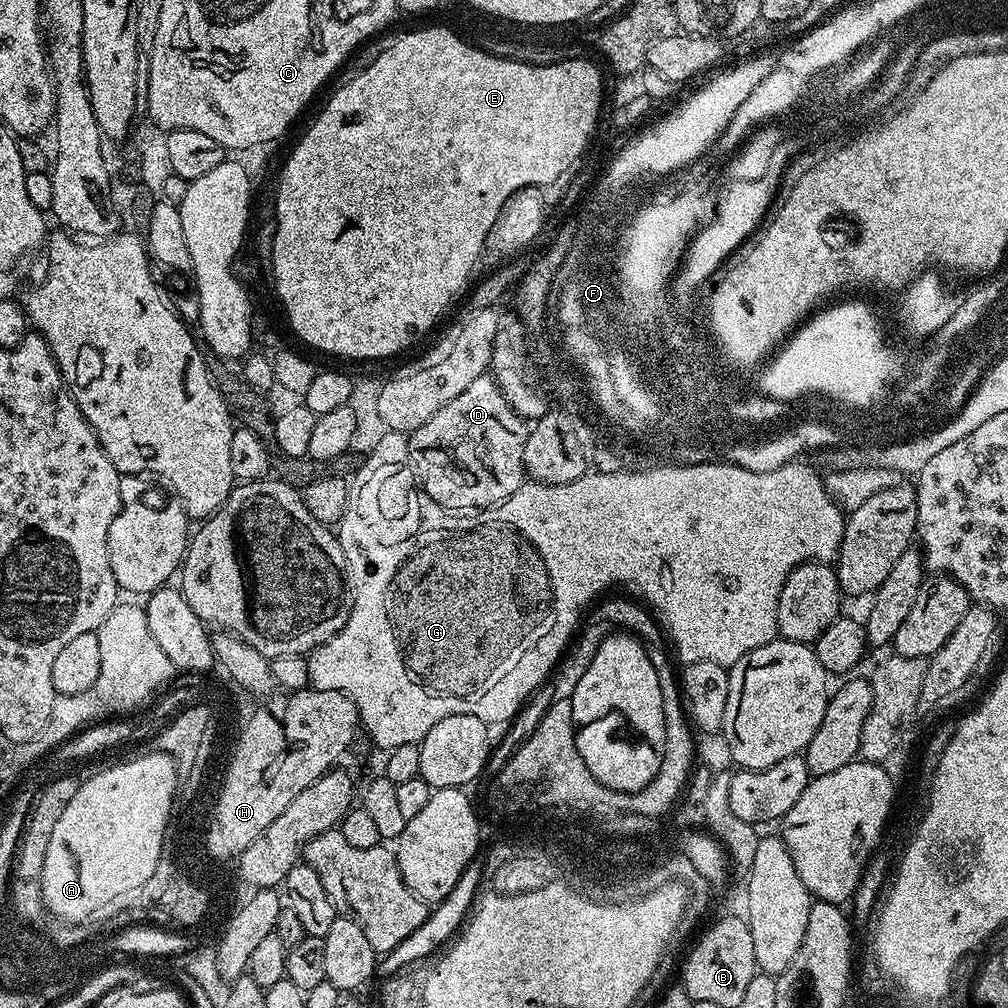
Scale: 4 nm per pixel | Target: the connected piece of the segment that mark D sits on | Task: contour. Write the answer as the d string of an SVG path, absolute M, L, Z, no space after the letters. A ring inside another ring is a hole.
M485 374L474 378L474 382L470 382L470 386L466 386L466 390L462 390L462 394L458 394L458 398L454 398L450 402L446 402L446 406L442 406L442 410L438 410L438 414L434 414L434 418L430 418L430 422L426 422L422 426L415 428L407 437L408 448L418 458L418 469L420 475L420 482L423 489L428 493L430 498L437 501L442 507L449 512L457 512L456 510L466 510L474 508L473 510L481 510L491 508L497 504L503 503L509 496L512 496L520 485L525 483L526 473L524 469L523 452L526 450L527 438L530 428L526 420L515 412L510 401L506 399L503 391L496 383L496 379L492 374Z

